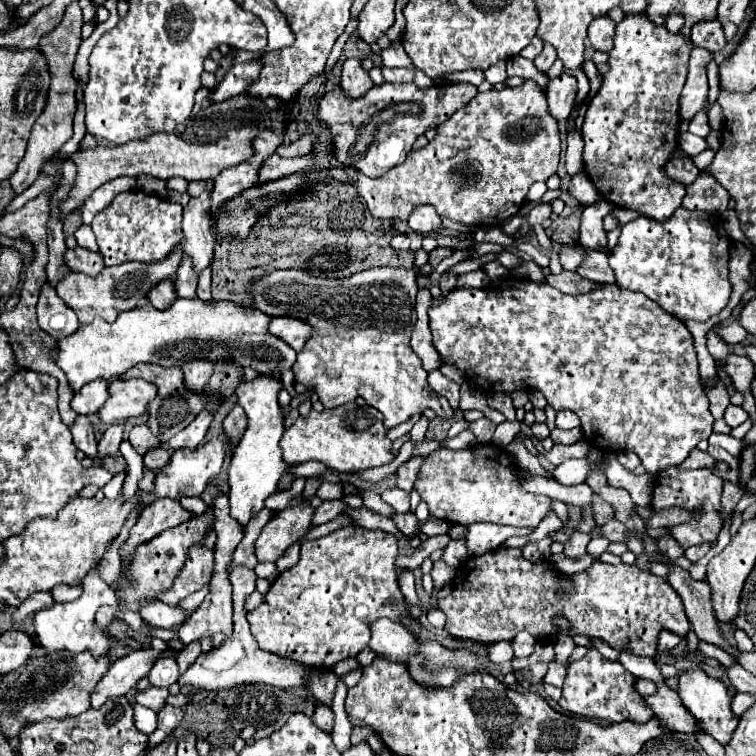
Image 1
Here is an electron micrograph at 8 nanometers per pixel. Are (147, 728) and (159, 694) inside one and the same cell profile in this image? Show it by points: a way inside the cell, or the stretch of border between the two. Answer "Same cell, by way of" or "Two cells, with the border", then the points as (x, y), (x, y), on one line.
Two cells, with the border (137, 703), (139, 705), (142, 705), (143, 707), (148, 707), (149, 709), (156, 711), (158, 714)

